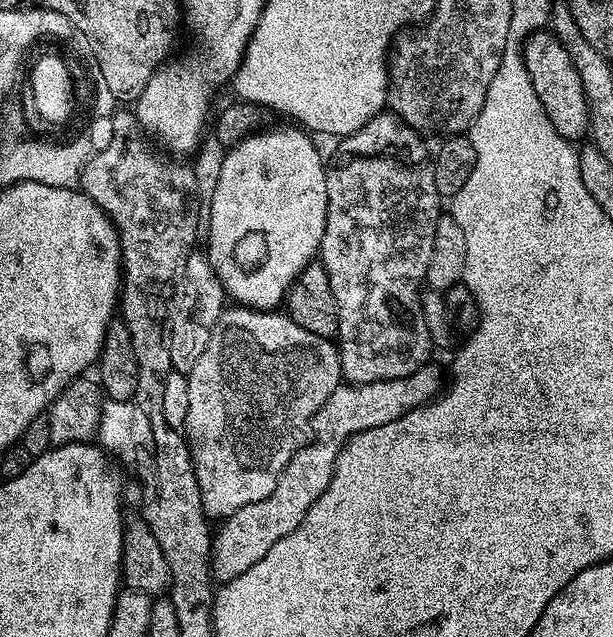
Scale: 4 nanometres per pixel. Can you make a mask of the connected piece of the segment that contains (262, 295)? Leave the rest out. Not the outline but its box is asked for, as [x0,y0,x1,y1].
[205,127,327,310]

